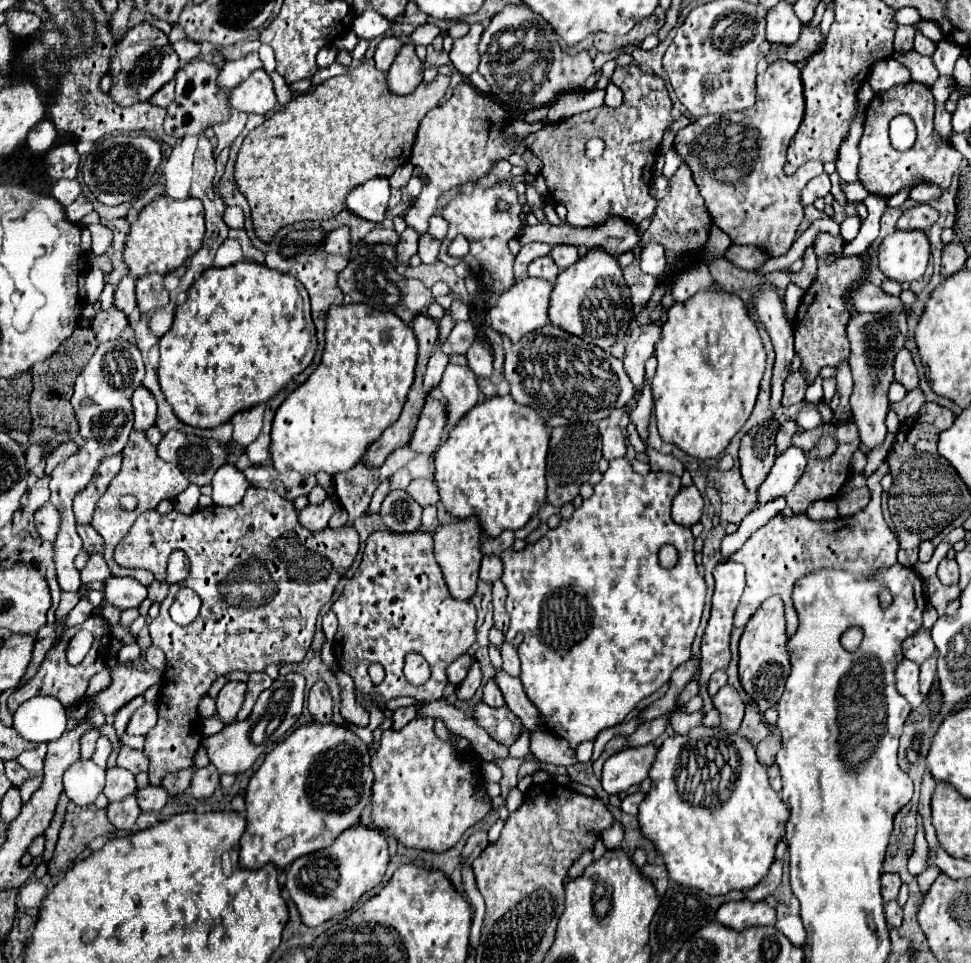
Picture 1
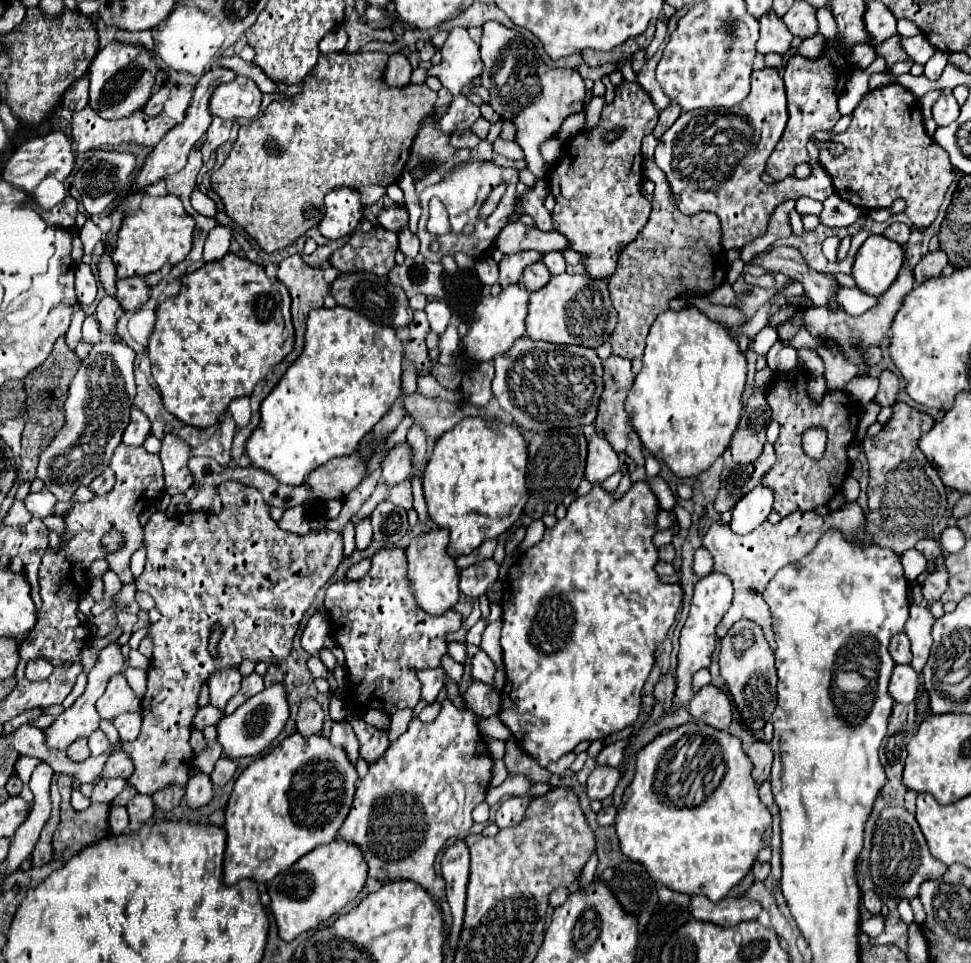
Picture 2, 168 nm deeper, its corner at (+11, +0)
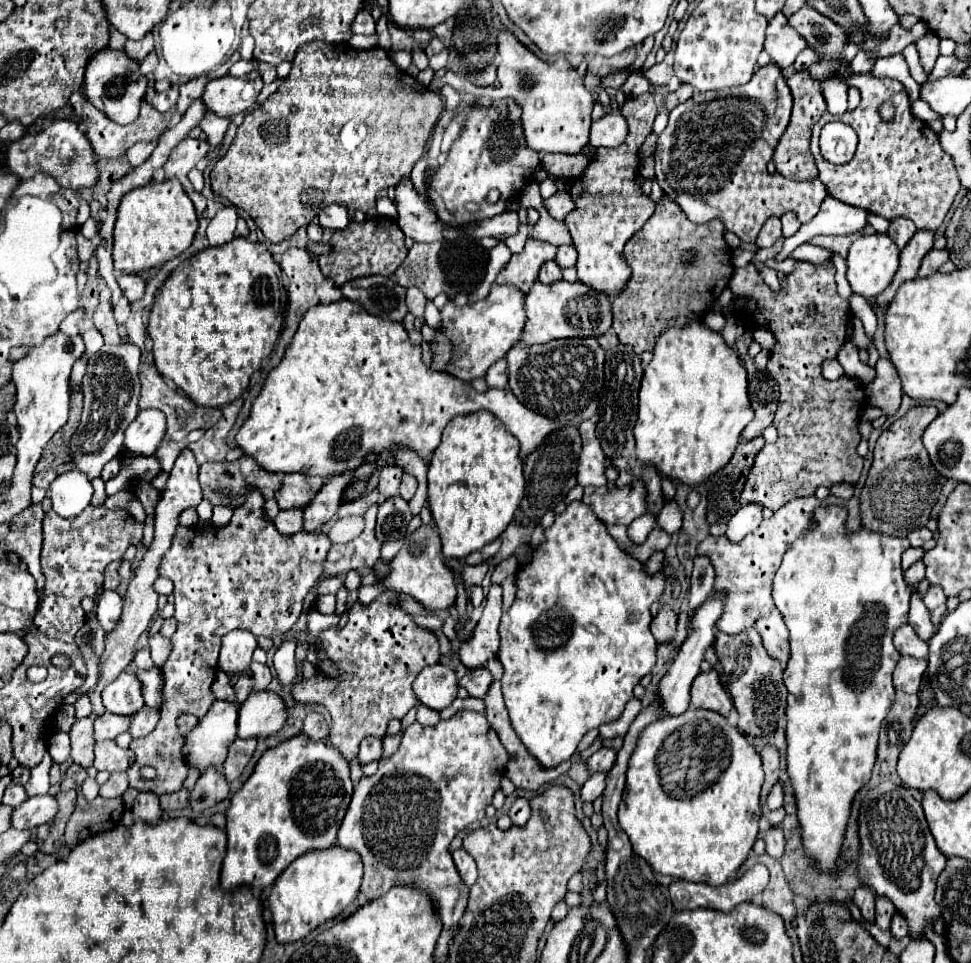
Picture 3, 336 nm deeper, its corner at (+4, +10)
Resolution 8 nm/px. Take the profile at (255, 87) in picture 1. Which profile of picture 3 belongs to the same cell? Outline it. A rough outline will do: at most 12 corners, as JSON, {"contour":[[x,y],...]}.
{"contour":[[257,70],[205,86],[205,106],[231,118],[251,112],[263,80]]}

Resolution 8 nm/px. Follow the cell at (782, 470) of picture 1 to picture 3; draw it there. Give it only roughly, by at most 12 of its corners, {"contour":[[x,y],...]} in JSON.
{"contour":[[741,506],[727,522],[729,542],[741,542],[763,520],[761,506]]}

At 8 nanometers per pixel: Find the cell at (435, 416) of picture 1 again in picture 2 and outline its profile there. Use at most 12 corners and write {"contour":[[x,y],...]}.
{"contour":[[396,444],[382,462],[388,486],[412,474],[412,446]]}

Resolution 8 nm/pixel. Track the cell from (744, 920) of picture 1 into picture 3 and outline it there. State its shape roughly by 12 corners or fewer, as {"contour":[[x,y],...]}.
{"contour":[[755,864],[735,882],[673,880],[675,910],[729,912],[767,886],[769,872]]}

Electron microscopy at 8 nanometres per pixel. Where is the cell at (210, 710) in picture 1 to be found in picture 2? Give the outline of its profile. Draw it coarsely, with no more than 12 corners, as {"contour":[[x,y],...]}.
{"contour":[[204,706],[194,716],[194,728],[202,730],[222,718],[214,706]]}

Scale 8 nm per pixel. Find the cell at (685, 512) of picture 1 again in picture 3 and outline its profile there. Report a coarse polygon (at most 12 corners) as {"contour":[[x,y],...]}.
{"contour":[[645,514],[627,526],[633,544],[643,544],[657,518]]}

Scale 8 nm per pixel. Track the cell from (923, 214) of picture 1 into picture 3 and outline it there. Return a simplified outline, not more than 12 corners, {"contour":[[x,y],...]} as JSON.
{"contour":[[895,218],[889,224],[889,238],[899,246],[917,232],[907,218]]}

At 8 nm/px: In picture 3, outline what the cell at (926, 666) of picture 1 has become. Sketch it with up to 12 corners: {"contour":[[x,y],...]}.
{"contour":[[913,594],[909,624],[919,638],[929,640],[937,630],[929,610]]}

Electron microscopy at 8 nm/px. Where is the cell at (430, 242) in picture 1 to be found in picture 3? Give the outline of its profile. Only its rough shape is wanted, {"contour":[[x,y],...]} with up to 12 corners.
{"contour":[[395,188],[397,224],[417,242],[441,240],[443,222],[413,190]]}

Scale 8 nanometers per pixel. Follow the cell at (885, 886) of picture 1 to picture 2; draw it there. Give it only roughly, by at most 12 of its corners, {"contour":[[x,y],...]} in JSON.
{"contour":[[874,890],[862,894],[864,904],[872,914],[878,914],[882,900]]}

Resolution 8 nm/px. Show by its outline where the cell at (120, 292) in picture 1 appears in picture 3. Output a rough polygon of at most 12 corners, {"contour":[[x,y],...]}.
{"contour":[[101,302],[93,314],[95,328],[105,344],[119,342],[119,326],[109,302]]}

